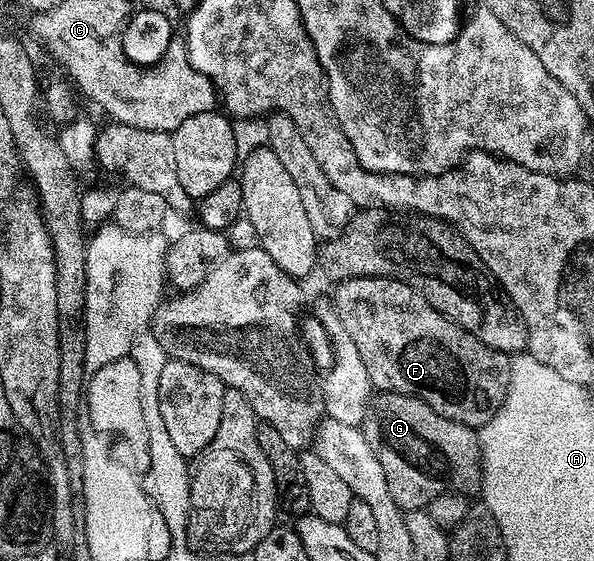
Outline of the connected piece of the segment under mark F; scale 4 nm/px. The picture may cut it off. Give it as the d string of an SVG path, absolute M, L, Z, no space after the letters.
M360 276L340 281L334 288L337 289L334 290L333 296L331 295L331 303L335 314L339 318L339 322L343 324L343 330L347 330L347 338L351 338L351 342L355 344L355 350L359 352L359 358L363 360L363 366L367 368L367 378L378 393L398 392L400 396L413 396L416 400L422 400L437 415L459 422L474 430L480 430L487 422L491 422L491 418L499 410L499 406L503 406L503 402L507 398L511 360L506 353L488 348L483 342L476 340L471 333L464 332L455 321L449 320L441 312L436 312L434 308L429 307L427 301L415 289L398 280L388 280L385 276Z

